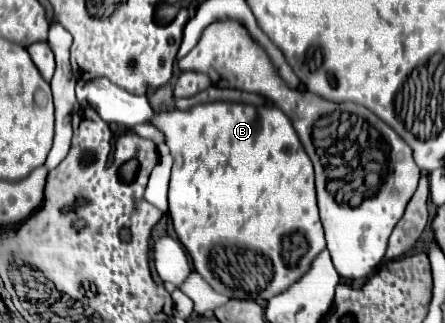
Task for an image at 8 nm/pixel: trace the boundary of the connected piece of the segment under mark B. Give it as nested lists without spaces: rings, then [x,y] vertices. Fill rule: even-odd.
[[[100,81],[78,85],[78,101],[82,105],[94,107],[106,123],[152,125],[166,133],[166,145],[174,157],[168,213],[180,243],[192,257],[194,269],[216,293],[224,293],[230,299],[268,301],[276,293],[284,293],[310,269],[314,257],[326,247],[316,207],[314,169],[290,119],[276,105],[244,105],[242,109],[242,103],[216,101],[188,111],[156,111],[146,97],[132,95],[112,83],[100,85]]]

